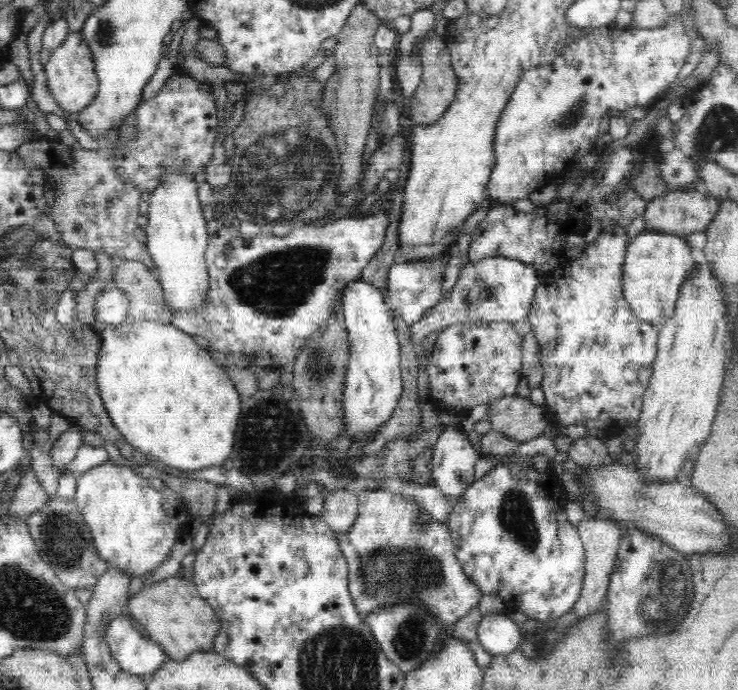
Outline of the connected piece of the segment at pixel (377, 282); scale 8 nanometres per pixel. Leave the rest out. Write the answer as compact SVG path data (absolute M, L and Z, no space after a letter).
M400 212L391 216L391 223L387 224L387 231L384 235L383 247L370 260L370 263L363 268L360 279L378 289L385 288L390 267L396 263L396 254L399 245L396 242L396 230L400 220Z

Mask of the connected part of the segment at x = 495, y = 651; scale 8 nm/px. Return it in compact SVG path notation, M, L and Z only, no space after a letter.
M486 615L477 630L477 640L492 656L510 654L520 646L520 626L514 624L508 615Z

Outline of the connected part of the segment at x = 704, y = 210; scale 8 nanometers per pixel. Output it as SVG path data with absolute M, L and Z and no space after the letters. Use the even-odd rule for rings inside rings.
M697 188L668 189L661 197L654 197L645 208L645 230L670 233L679 237L688 236L694 232L704 232L719 210L720 200L708 193L700 193Z

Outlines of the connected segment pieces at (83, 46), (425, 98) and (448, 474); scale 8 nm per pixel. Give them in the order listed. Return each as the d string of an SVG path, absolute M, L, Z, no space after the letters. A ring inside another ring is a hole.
M83 34L66 36L62 46L51 51L49 61L45 64L46 86L54 102L74 116L75 112L86 108L97 94L99 80L95 73L92 52Z
M432 33L418 41L415 54L422 61L422 80L410 99L409 121L423 125L434 124L436 120L440 120L445 110L448 110L457 90L457 76L451 65L450 49L442 37Z
M445 426L433 446L431 477L434 485L450 500L460 500L468 486L472 486L474 464L479 460L474 446L451 426Z

